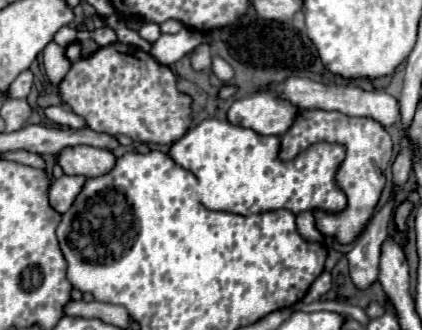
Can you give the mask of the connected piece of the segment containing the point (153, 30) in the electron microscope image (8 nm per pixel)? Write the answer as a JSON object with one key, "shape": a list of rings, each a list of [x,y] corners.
{"shape":[[[151,22],[151,24],[145,24],[145,26],[139,30],[139,36],[145,38],[147,42],[151,42],[151,44],[159,38],[159,34],[161,34],[161,32],[159,32],[159,26],[153,24],[153,22]]]}

